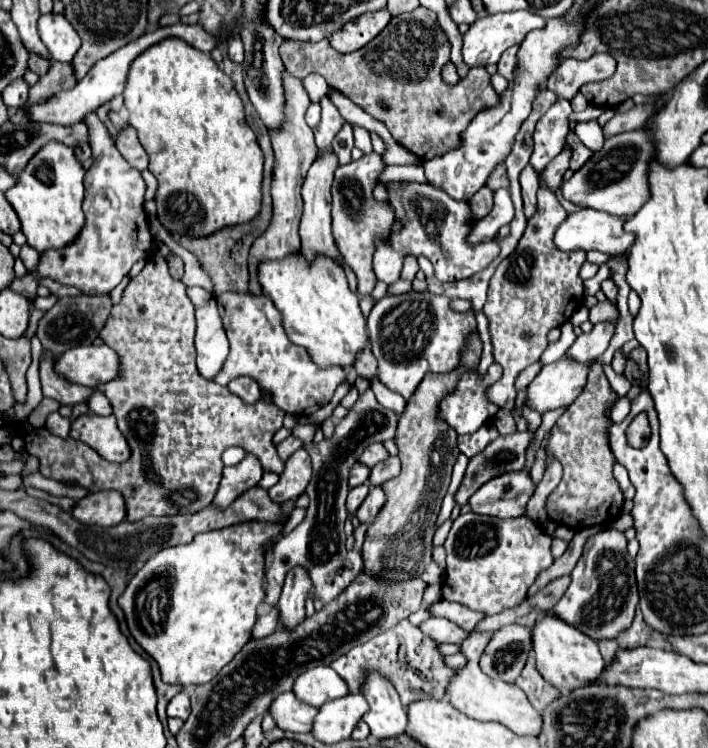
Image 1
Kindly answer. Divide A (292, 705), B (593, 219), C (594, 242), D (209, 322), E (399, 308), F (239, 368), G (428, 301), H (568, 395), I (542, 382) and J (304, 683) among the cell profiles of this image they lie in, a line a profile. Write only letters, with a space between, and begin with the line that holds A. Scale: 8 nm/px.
A
B C
D
E G
F
H I
J

